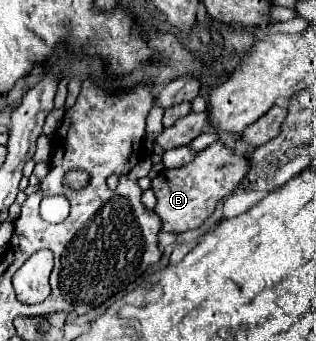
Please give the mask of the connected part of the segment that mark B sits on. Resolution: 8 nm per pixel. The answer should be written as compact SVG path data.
M214 142L202 152L198 152L196 158L186 166L180 166L174 170L162 170L152 180L152 190L158 200L154 206L154 212L162 220L162 230L180 234L180 232L202 226L204 220L214 212L216 204L224 196L238 190L246 172L248 172L248 160L232 154L232 150L228 150L220 142Z

